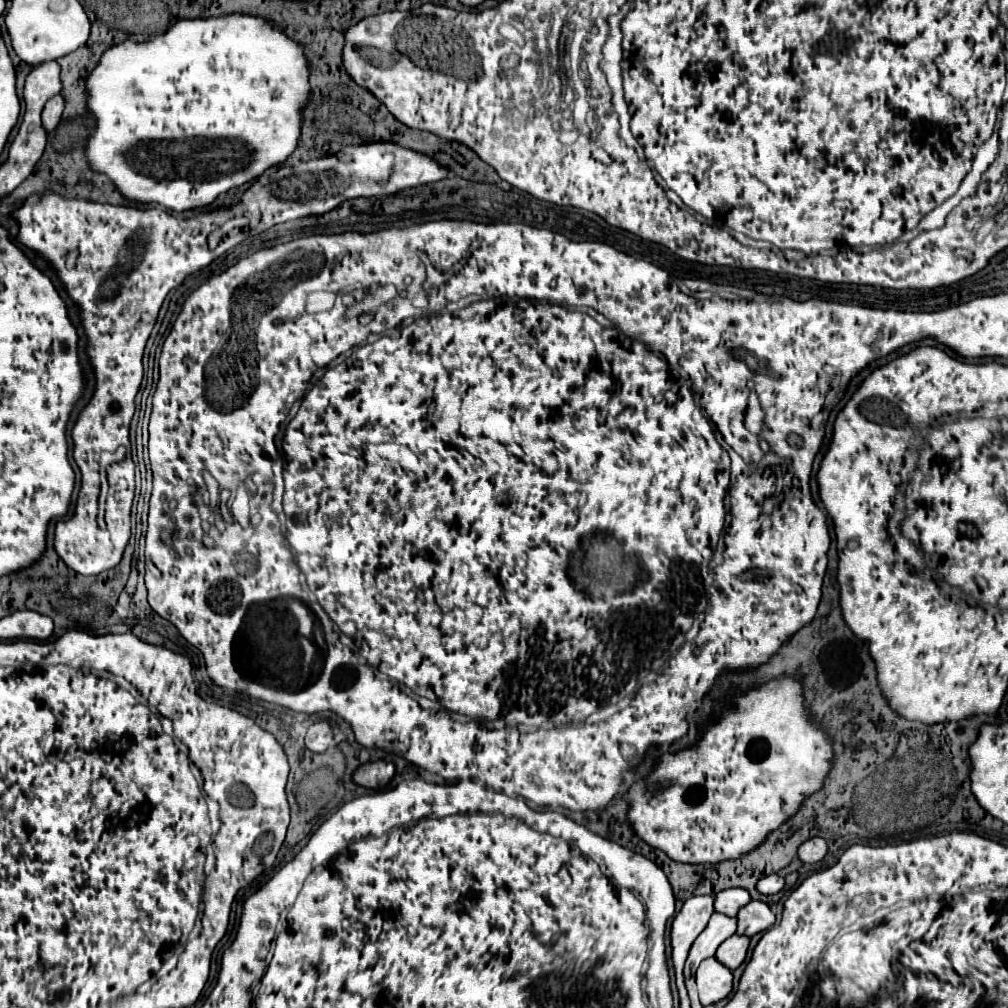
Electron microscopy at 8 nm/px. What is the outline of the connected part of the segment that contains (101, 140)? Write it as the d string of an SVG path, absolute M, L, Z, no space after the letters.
M238 13L210 17L210 19L184 19L172 25L164 35L154 37L148 43L132 43L132 41L118 43L102 55L100 65L86 79L86 87L88 87L90 111L94 113L98 121L86 145L86 157L90 167L98 173L110 175L118 191L122 191L128 199L138 203L158 203L176 213L196 209L196 207L206 207L214 203L218 195L254 181L272 165L284 163L298 145L300 109L310 95L308 65L300 45L292 41L290 37L286 37L280 29L274 29L274 25L270 25L268 21L260 17L252 17L252 15L238 15Z

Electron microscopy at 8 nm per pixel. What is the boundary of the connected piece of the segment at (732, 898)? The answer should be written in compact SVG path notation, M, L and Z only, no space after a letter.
M726 889L722 893L716 893L714 899L716 899L714 903L716 912L736 917L738 909L750 903L750 893L746 893L746 889Z

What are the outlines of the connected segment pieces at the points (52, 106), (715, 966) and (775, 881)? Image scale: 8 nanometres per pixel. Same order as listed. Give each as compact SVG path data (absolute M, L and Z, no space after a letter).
M60 93L54 95L54 97L46 103L46 107L44 107L44 111L42 111L42 123L44 123L46 131L52 131L52 129L58 125L60 117L62 117L62 105L64 105L64 97L62 97Z
M714 957L704 959L696 973L698 995L702 1005L712 1005L726 999L732 991L732 971L718 963Z
M770 875L770 877L762 877L762 881L758 881L758 891L764 895L772 895L784 889L784 879L780 875Z

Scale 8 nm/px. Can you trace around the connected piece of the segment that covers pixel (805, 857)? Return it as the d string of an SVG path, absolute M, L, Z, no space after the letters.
M812 837L810 841L804 841L798 849L798 857L802 863L818 863L826 857L828 853L828 843L822 837Z

